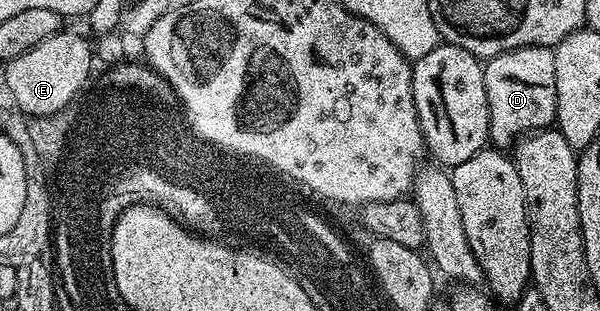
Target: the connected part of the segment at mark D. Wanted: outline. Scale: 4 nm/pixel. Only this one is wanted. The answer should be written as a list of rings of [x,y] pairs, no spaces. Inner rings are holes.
[[[520,47],[488,60],[484,69],[489,106],[489,143],[494,148],[512,148],[525,136],[554,126],[557,118],[557,94],[555,57],[550,48]]]

